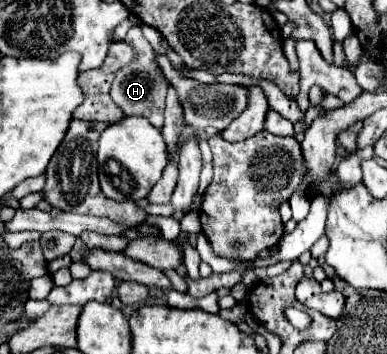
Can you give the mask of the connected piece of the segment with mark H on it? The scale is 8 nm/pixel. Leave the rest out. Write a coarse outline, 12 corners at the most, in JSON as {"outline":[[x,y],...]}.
{"outline":[[139,27],[125,41],[139,59],[111,85],[125,115],[163,125],[169,81]]}

